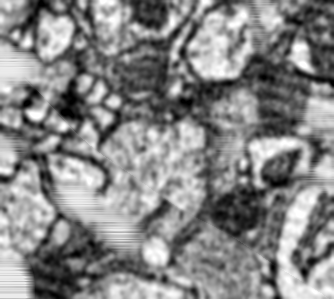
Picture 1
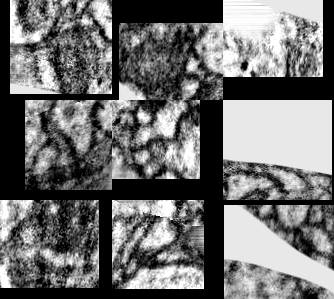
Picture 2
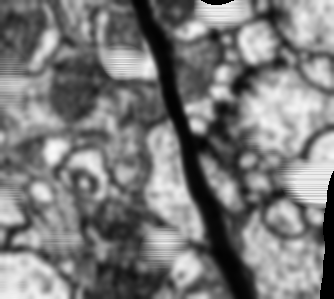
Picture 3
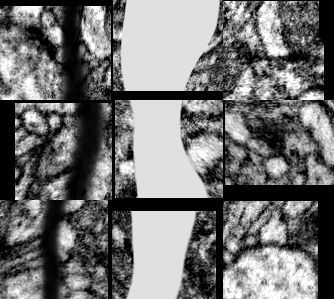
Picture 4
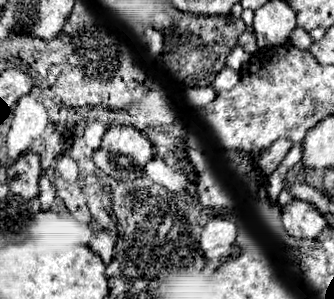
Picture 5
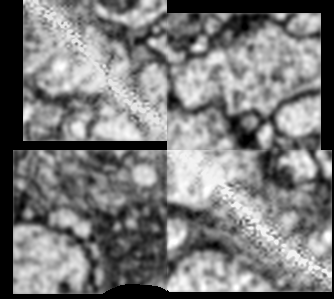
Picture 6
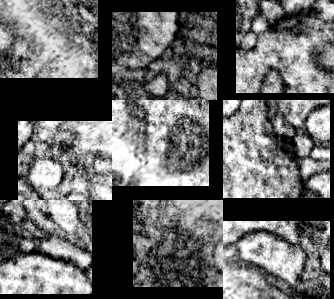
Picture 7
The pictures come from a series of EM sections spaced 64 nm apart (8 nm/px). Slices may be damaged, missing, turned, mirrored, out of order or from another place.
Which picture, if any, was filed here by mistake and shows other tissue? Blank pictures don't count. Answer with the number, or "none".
none

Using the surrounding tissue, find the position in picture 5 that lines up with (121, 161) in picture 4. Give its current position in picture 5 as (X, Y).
(156, 160)

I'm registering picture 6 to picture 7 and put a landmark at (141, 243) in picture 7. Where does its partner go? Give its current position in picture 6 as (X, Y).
(103, 221)

